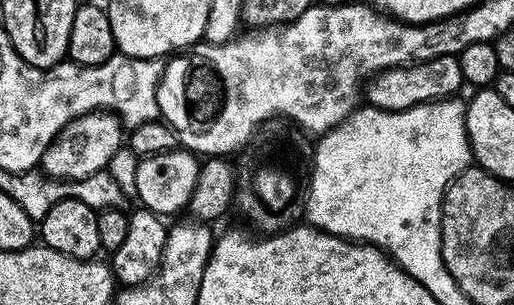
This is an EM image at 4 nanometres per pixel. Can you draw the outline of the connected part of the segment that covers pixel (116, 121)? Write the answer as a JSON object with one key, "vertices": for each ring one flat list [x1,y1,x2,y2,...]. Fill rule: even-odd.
{"vertices":[[95,110,93,114,84,114,74,119,46,148,39,169,50,179,61,182,76,182,92,176,99,170,107,170,114,152,125,145,126,130,119,118,107,110]]}

